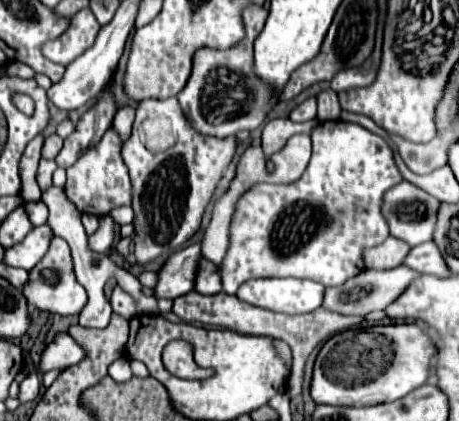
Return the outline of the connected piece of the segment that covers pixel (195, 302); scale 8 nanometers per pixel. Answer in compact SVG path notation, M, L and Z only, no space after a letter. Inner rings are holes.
M190 291L178 299L174 299L174 309L172 309L178 317L182 317L184 321L200 321L206 325L218 325L218 327L226 327L226 329L234 329L240 333L250 333L250 335L266 335L266 337L278 337L284 339L290 347L292 347L292 355L294 355L294 365L292 365L292 379L290 379L290 387L288 387L288 395L296 397L302 391L302 369L304 363L308 359L308 355L312 353L312 349L316 345L322 345L328 337L332 337L334 333L342 331L342 329L350 329L356 327L358 323L362 323L360 317L342 317L338 313L330 313L326 309L316 309L312 313L306 315L284 315L284 313L270 313L266 309L258 309L252 305L246 305L242 301L238 301L234 295L226 295L226 293L216 293L216 295L200 295L196 291Z

